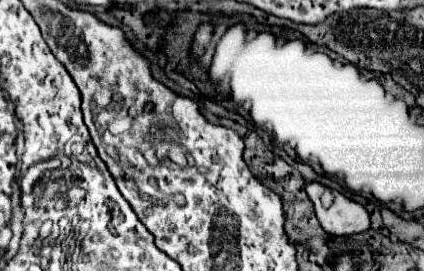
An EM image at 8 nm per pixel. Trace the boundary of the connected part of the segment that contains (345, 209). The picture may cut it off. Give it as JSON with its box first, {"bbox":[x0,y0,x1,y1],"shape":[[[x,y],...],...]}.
{"bbox":[307,183,369,237],"shape":[[[309,183],[307,185],[307,195],[315,205],[315,215],[321,223],[321,227],[329,235],[345,237],[345,235],[355,235],[363,233],[369,229],[369,213],[365,211],[363,205],[347,199],[345,195],[335,191],[335,201],[331,207],[321,205],[321,195],[325,193],[325,187],[321,183]]]}

